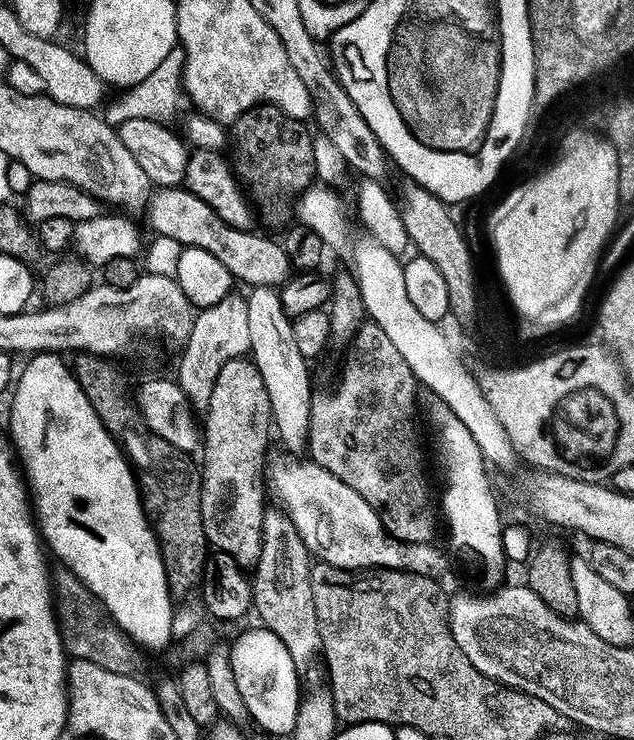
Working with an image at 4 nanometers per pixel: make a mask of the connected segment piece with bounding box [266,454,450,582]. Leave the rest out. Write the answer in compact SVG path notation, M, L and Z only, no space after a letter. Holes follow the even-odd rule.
M281 454L267 461L266 488L278 503L284 507L287 523L300 536L303 547L313 557L325 560L325 565L345 570L367 570L369 568L386 568L416 573L420 577L441 581L449 568L447 556L435 543L406 544L400 540L390 541L388 531L378 518L378 514L358 494L358 490L351 488L299 455ZM309 548L309 550L308 550ZM387 550L392 551L388 556Z

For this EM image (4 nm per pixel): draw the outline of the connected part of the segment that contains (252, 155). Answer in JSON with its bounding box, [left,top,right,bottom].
[238,104,316,224]

